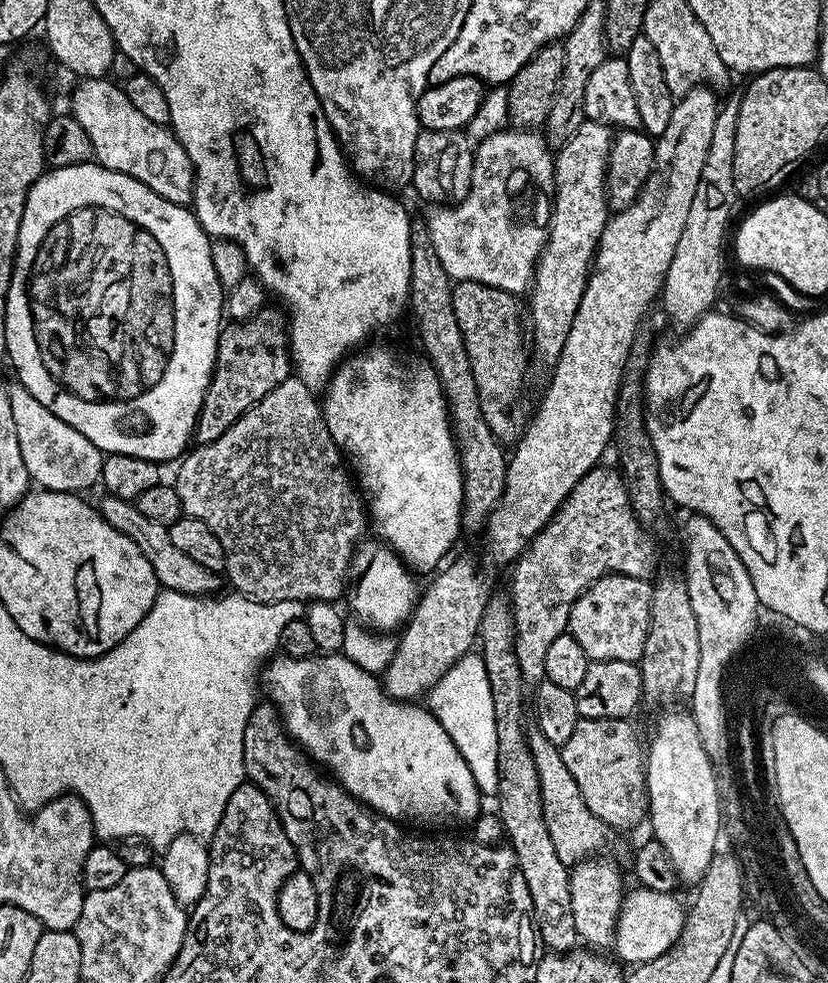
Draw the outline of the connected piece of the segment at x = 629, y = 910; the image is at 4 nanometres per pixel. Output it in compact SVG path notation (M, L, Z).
M639 886L633 887L633 892L628 892L623 897L620 905L620 917L616 922L616 942L614 945L614 956L624 966L635 966L645 964L670 950L676 944L676 940L684 929L685 909L680 909L680 904L675 900L675 895L669 892L655 892L649 888Z

